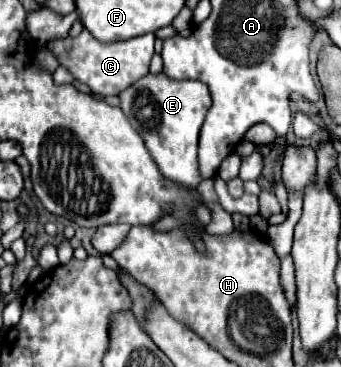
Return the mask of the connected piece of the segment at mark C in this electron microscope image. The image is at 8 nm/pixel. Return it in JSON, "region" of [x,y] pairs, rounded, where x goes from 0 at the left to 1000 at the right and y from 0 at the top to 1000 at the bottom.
{"region":[[[238,84],[226,106],[202,101],[173,112],[144,112],[138,128],[167,155],[173,177],[202,188],[214,215],[261,232],[273,253],[308,264],[308,259],[349,259],[361,243],[372,243],[372,232],[384,232],[384,221],[402,221],[408,210],[437,199],[437,172],[449,155],[449,112],[455,95],[431,90],[355,117],[290,117],[267,95]]]}

